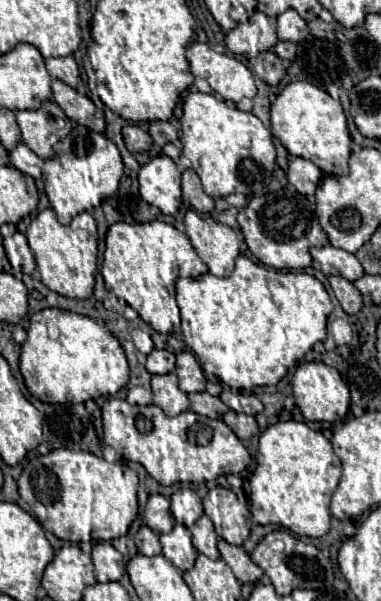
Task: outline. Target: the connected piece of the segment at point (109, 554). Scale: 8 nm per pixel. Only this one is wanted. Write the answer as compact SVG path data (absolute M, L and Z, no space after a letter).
M102 541L94 545L92 563L94 563L94 575L100 583L120 581L126 567L122 553L116 551L110 541Z

